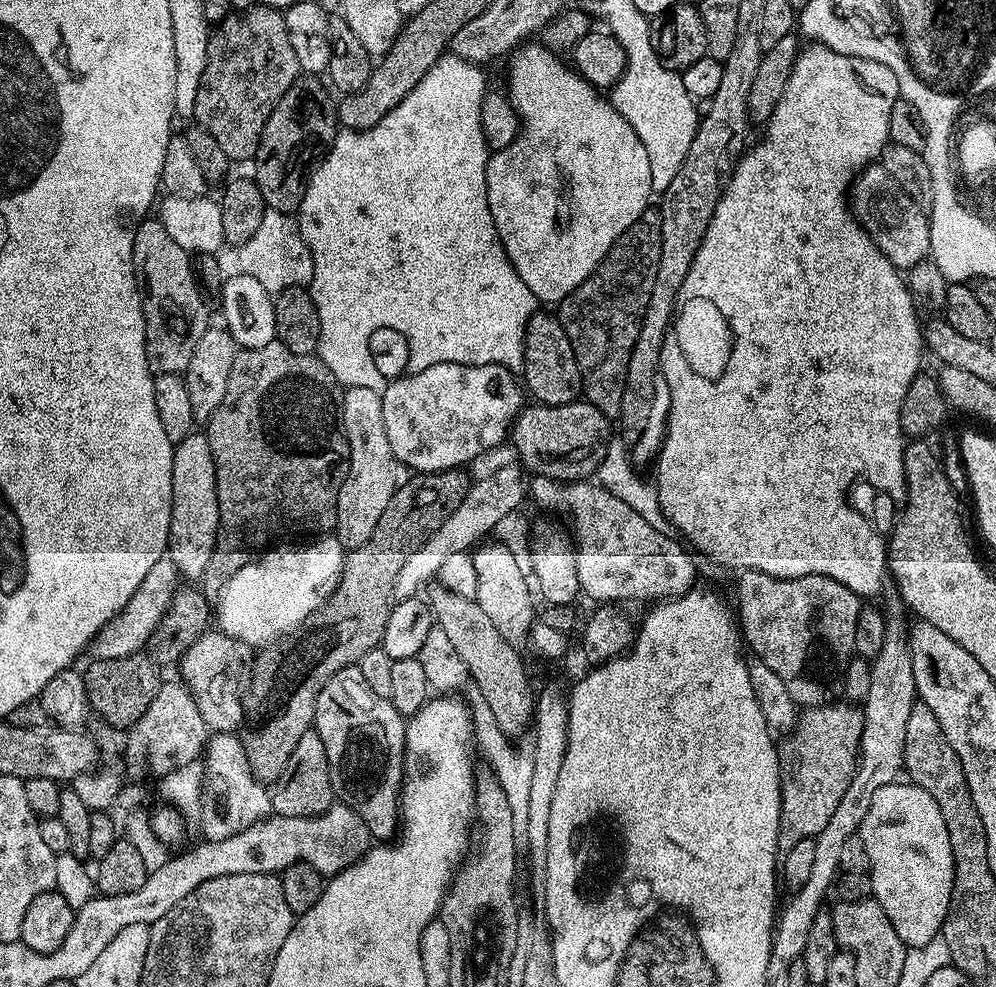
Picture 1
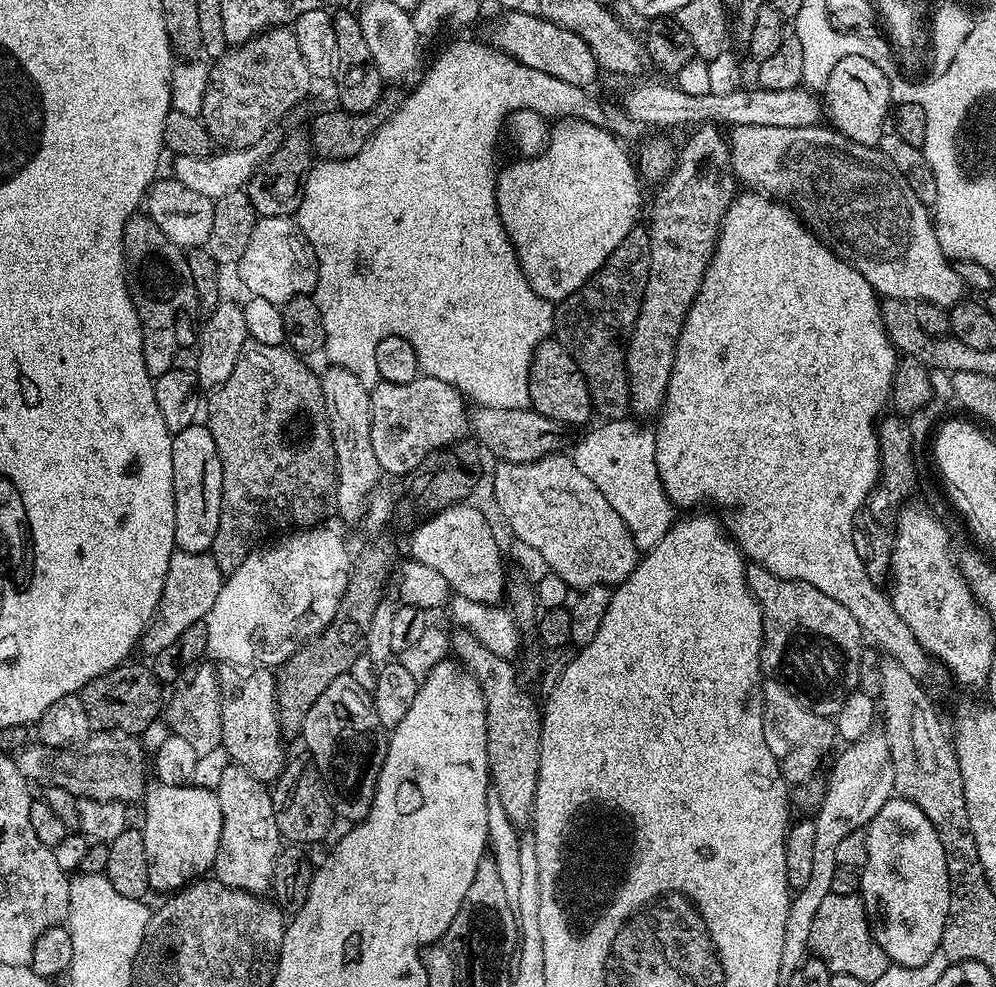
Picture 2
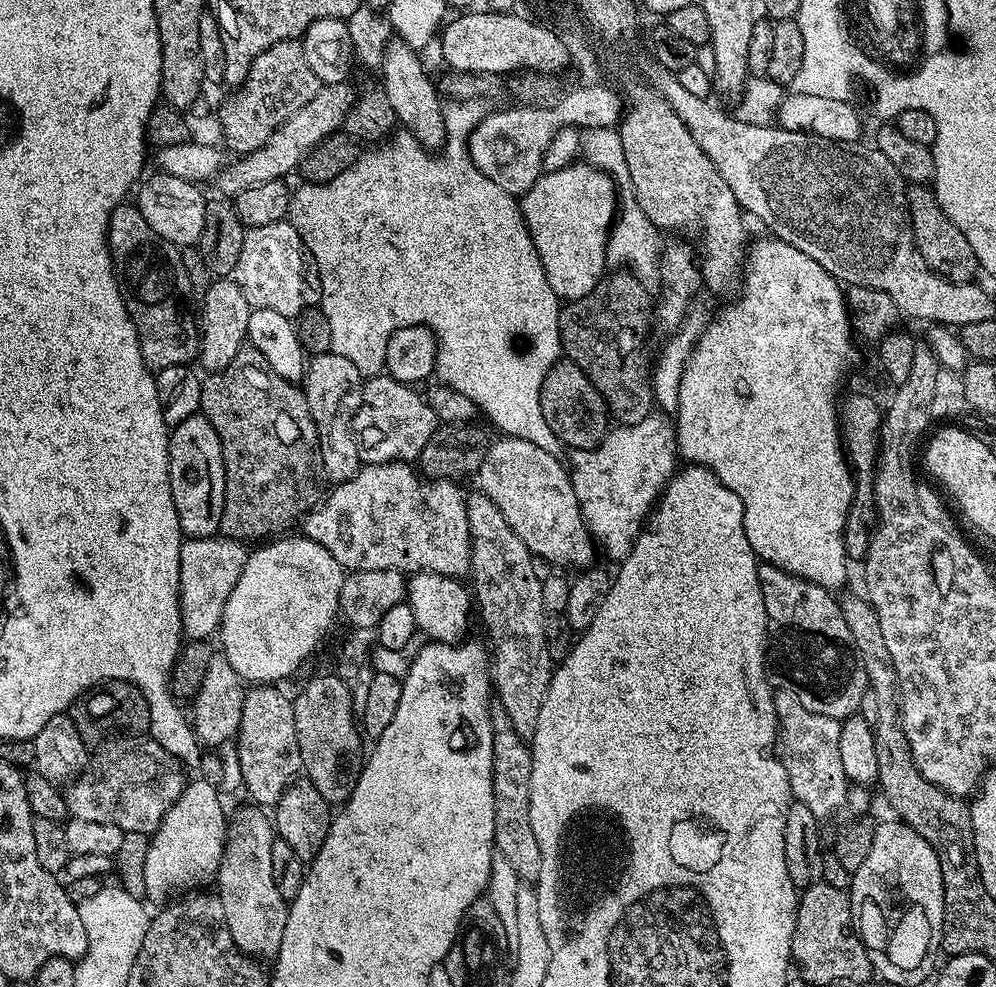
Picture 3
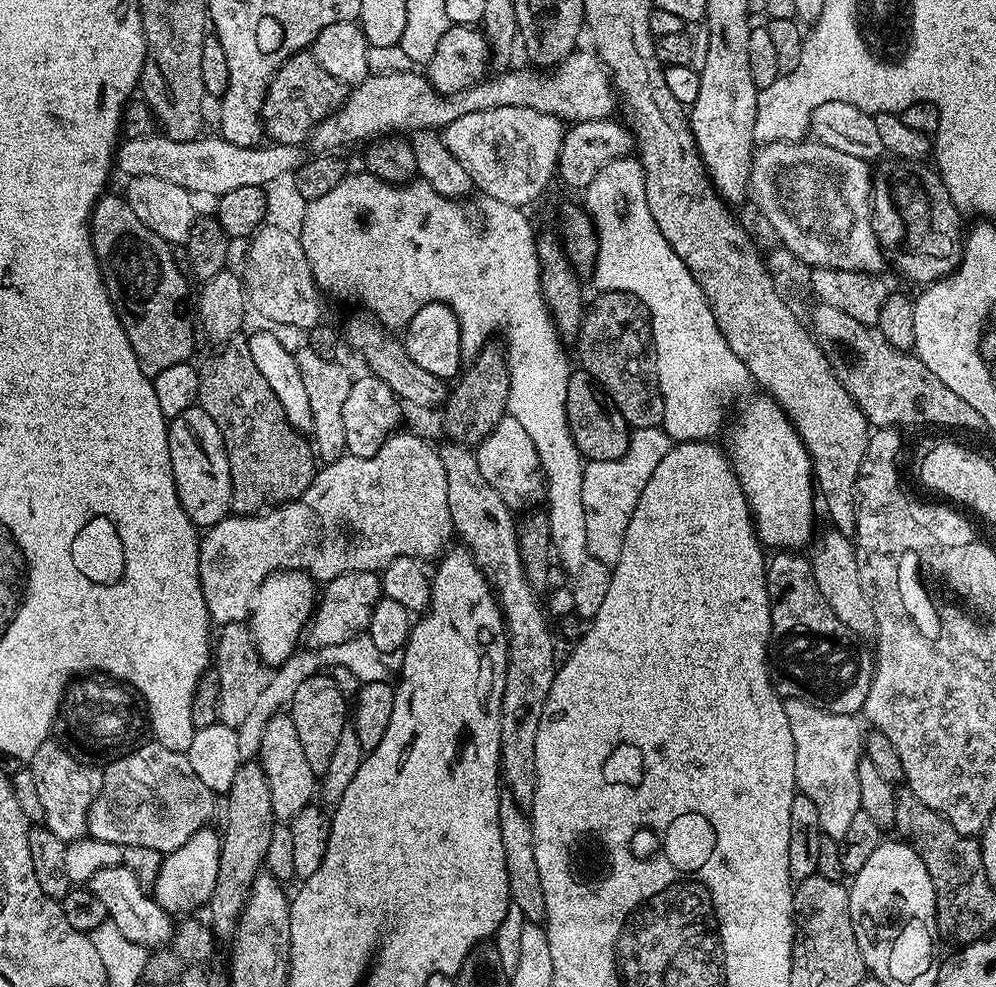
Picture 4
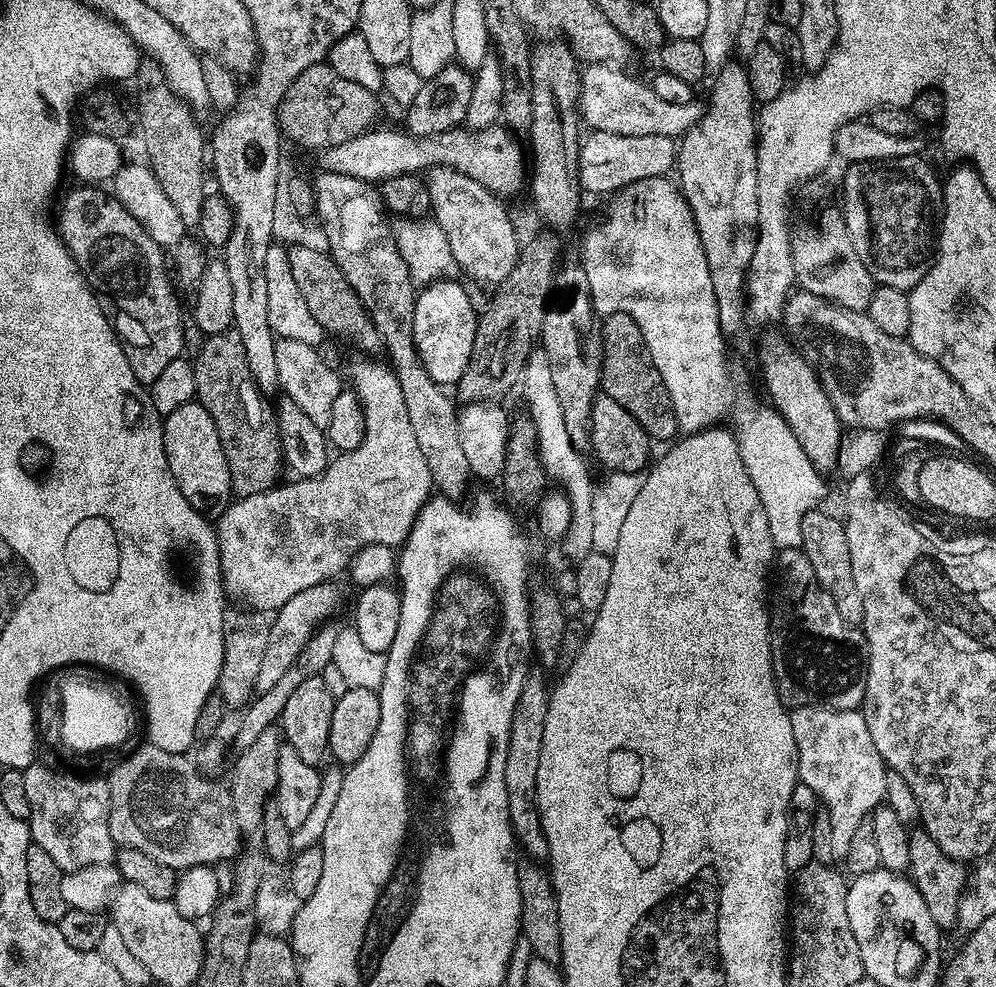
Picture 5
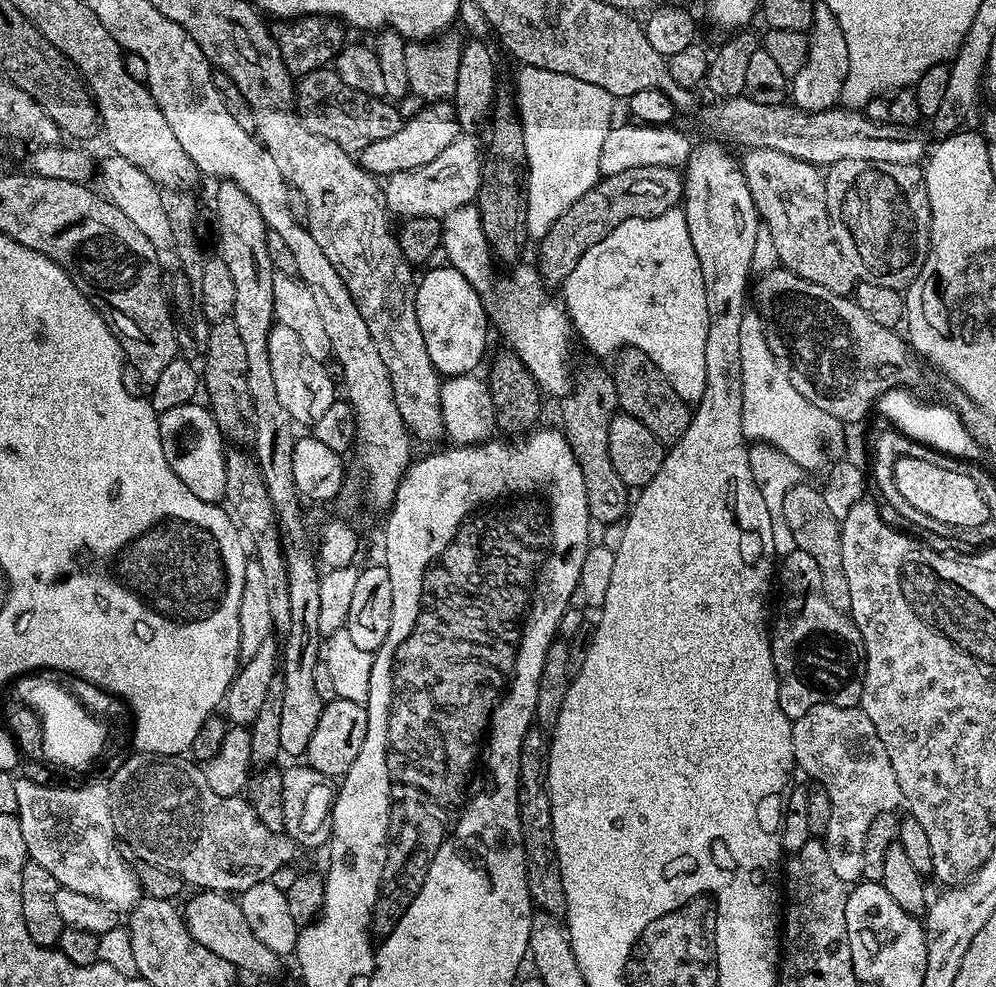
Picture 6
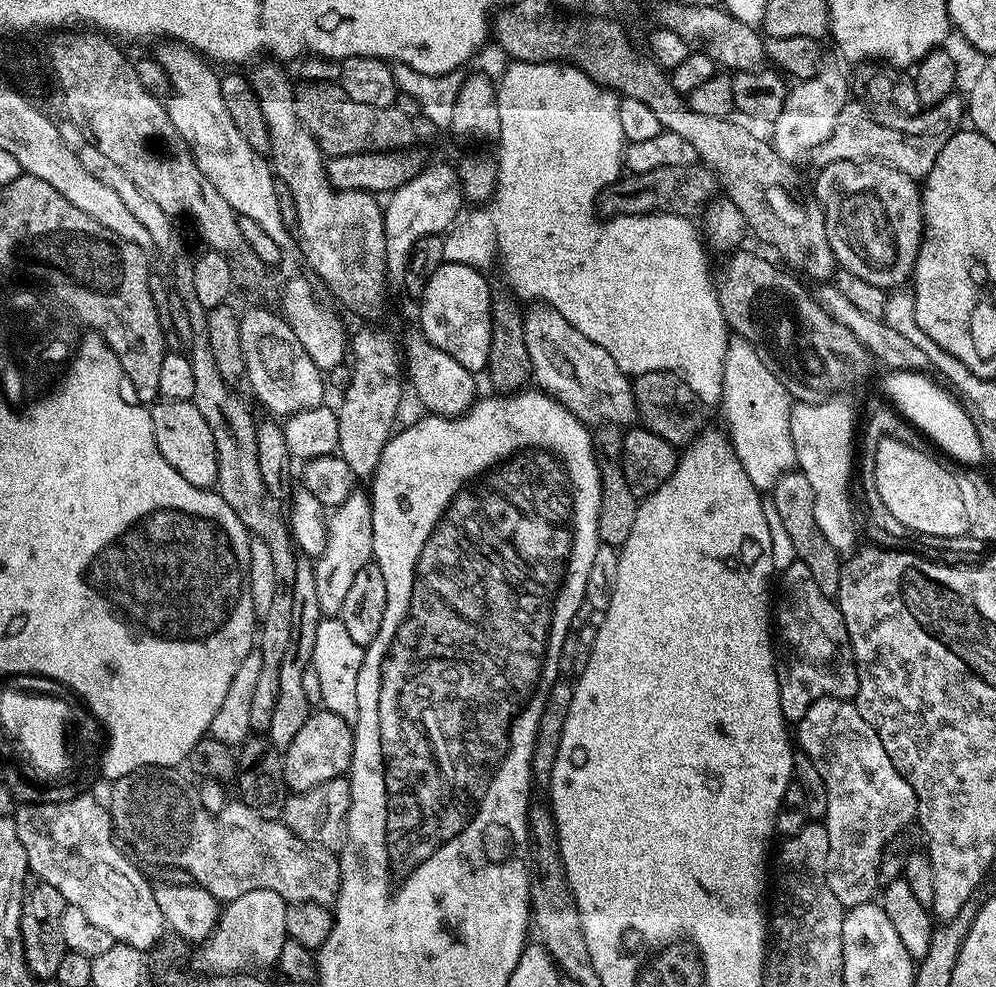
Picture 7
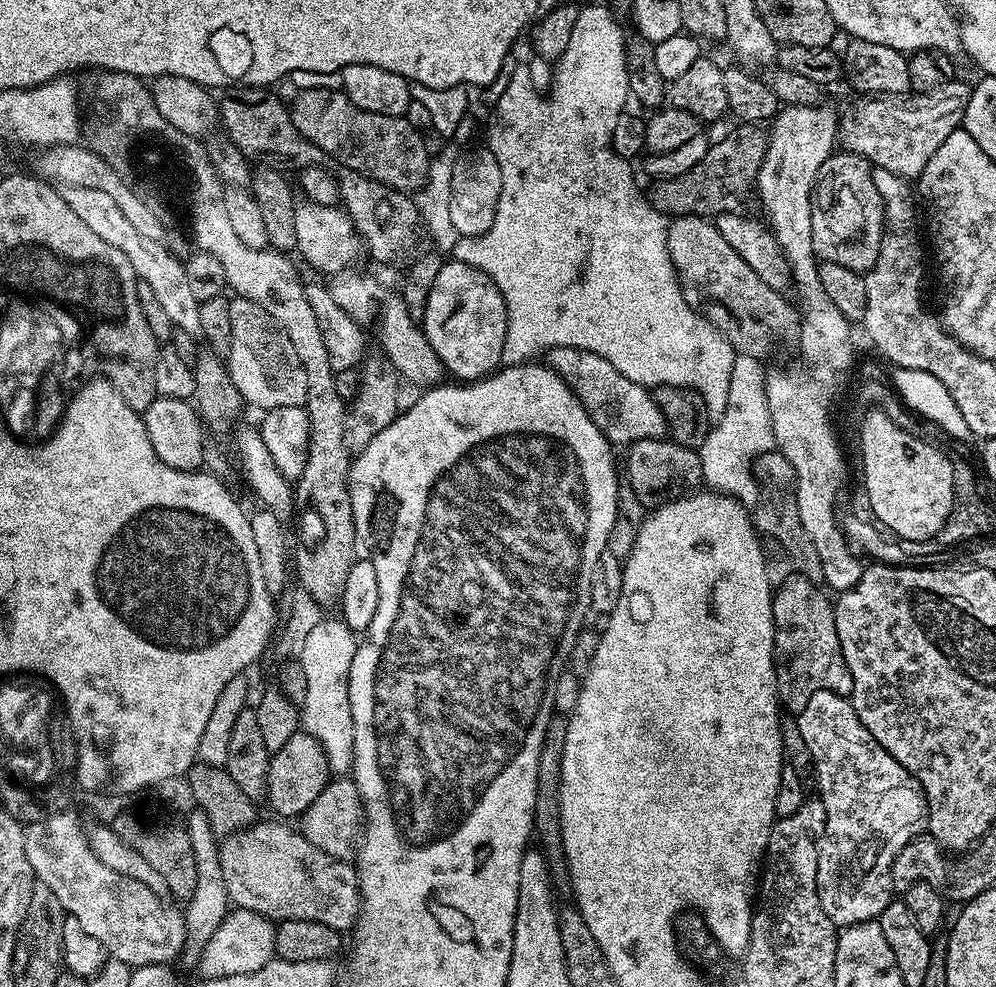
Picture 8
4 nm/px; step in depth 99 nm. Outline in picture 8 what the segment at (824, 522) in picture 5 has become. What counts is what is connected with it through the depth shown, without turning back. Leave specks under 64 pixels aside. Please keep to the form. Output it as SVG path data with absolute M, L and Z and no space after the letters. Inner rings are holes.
M779 450L762 453L754 461L754 472L760 483L760 499L753 507L753 524L757 531L765 537L772 536L786 551L791 567L799 575L804 576L812 584L823 585L822 562L818 558L818 550L814 550L814 542L806 534L801 519L798 518L796 496L796 475L794 466L786 462Z

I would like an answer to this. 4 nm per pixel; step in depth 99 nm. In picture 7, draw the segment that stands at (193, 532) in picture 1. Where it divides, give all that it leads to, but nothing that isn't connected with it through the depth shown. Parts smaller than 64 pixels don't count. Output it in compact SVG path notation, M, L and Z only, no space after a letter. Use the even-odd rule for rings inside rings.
M166 400L151 405L152 421L154 422L154 442L158 442L158 450L162 450L162 458L190 486L199 488L212 488L218 478L218 450L214 446L214 434L206 418L198 411L191 400Z

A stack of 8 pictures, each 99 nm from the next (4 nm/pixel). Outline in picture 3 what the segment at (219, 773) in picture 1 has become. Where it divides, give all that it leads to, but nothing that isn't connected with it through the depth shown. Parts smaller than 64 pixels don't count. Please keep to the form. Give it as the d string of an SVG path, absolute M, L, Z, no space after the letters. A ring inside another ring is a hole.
M263 807L240 808L227 821L227 836L220 868L214 879L222 902L224 921L230 930L230 938L239 952L257 961L271 961L282 946L282 930L286 930L289 901L278 894L274 886L274 866L270 854L277 837L274 824Z

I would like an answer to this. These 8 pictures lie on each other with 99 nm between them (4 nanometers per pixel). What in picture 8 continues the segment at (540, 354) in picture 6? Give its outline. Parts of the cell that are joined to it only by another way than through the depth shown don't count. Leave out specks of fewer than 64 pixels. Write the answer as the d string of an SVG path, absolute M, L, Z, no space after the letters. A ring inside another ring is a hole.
M570 346L549 348L546 353L546 363L570 386L570 390L582 402L586 414L602 430L609 444L627 446L639 440L658 440L667 433L668 423L658 410L655 395L643 384L630 382L626 374L618 374L606 358L594 354L590 350L578 350Z

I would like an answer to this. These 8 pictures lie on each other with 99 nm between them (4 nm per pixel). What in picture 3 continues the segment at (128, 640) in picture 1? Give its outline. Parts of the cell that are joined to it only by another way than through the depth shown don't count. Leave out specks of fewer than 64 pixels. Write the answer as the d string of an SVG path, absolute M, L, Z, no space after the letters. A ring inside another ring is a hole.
M222 535L185 539L180 545L180 627L188 640L208 640L219 629L224 603L242 574L249 549Z

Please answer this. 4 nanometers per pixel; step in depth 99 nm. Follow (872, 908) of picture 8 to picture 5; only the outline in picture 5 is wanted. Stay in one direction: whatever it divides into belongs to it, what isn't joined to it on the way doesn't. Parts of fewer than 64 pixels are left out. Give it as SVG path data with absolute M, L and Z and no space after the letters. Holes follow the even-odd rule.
M793 708L790 712L794 742L798 749L798 780L814 790L817 801L823 811L830 814L830 826L833 826L834 854L842 858L846 850L850 850L850 841L854 830L862 826L864 820L871 817L872 811L885 803L886 774L888 770L884 759L874 746L874 738L870 738L870 730L866 730L864 713L860 710L847 712L837 708Z

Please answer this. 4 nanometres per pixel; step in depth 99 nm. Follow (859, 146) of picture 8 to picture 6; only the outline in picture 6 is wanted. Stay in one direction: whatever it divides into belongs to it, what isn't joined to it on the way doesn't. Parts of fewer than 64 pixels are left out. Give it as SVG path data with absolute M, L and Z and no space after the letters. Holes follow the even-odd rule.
M731 96L729 100L716 102L713 108L704 112L704 120L713 124L724 136L744 144L748 148L769 148L778 150L782 154L790 154L799 160L805 160L808 164L827 166L838 162L842 158L858 158L870 162L898 162L899 164L920 164L925 159L926 147L924 140L919 136L919 131L902 126L890 126L879 124L864 115L860 110L847 110L842 106L827 108L824 112L802 112L791 103L775 104L774 106L762 106L762 102L754 102L748 96Z

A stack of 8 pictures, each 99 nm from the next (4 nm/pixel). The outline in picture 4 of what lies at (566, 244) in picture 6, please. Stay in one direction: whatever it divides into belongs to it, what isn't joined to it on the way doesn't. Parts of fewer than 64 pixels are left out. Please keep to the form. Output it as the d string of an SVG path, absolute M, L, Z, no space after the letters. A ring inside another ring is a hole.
M485 350L471 361L455 381L456 389L449 391L442 406L444 432L449 441L465 446L481 444L494 430L508 410L508 366L503 355Z

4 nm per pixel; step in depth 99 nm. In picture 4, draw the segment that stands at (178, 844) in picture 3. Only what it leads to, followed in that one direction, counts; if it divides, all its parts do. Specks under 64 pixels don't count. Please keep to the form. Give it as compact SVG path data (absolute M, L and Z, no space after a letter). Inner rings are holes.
M205 826L191 836L182 847L167 853L159 866L155 882L150 892L164 912L172 916L186 916L207 905L212 897L218 878L218 862L221 858L220 836Z

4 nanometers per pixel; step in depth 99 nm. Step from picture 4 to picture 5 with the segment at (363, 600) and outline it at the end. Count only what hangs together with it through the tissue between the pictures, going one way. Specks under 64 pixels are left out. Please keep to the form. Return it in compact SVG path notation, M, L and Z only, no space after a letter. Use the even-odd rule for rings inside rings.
M325 582L318 586L310 586L310 590L294 594L294 598L290 598L281 608L276 609L268 626L266 654L262 658L262 666L258 669L257 693L273 686L298 658L299 652L310 642L317 628L333 619L332 615L340 608L340 592L334 585L335 583Z

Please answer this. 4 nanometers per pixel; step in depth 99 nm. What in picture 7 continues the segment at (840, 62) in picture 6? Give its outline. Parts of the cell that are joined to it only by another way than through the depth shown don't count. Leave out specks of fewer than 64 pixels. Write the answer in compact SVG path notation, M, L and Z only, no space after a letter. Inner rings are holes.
M821 67L810 78L791 85L786 106L782 106L782 114L771 121L772 136L770 143L778 155L789 165L795 166L799 160L807 161L812 151L830 134L834 132L834 122L838 122L838 114L842 114L842 106L850 102L850 80L836 68Z

